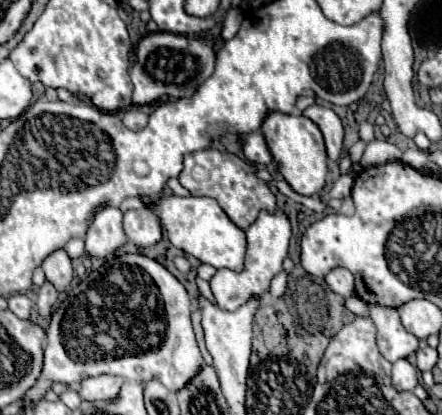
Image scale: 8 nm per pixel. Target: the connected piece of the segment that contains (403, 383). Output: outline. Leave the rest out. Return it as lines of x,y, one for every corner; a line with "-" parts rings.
399,359
397,363
393,363
393,387
397,391
413,391
417,383
417,369
407,359

